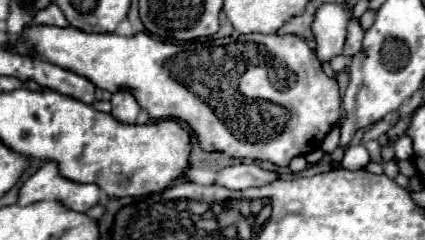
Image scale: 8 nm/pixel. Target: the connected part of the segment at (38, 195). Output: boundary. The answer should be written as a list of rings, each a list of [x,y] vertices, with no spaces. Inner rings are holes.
[[[48,161],[22,185],[18,203],[32,205],[48,199],[62,201],[72,211],[86,213],[100,201],[100,189],[98,185],[82,185],[62,177],[58,163]]]

